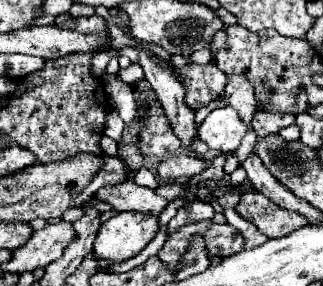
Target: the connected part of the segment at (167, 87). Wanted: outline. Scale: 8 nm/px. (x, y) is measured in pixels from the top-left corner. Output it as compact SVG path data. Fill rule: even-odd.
M140 52L140 66L146 74L146 80L154 88L160 106L164 108L164 114L168 122L172 124L172 132L182 142L182 150L190 152L194 138L196 138L196 120L194 120L194 110L184 104L184 86L172 76L168 70L168 62L152 62L148 60L148 54Z

